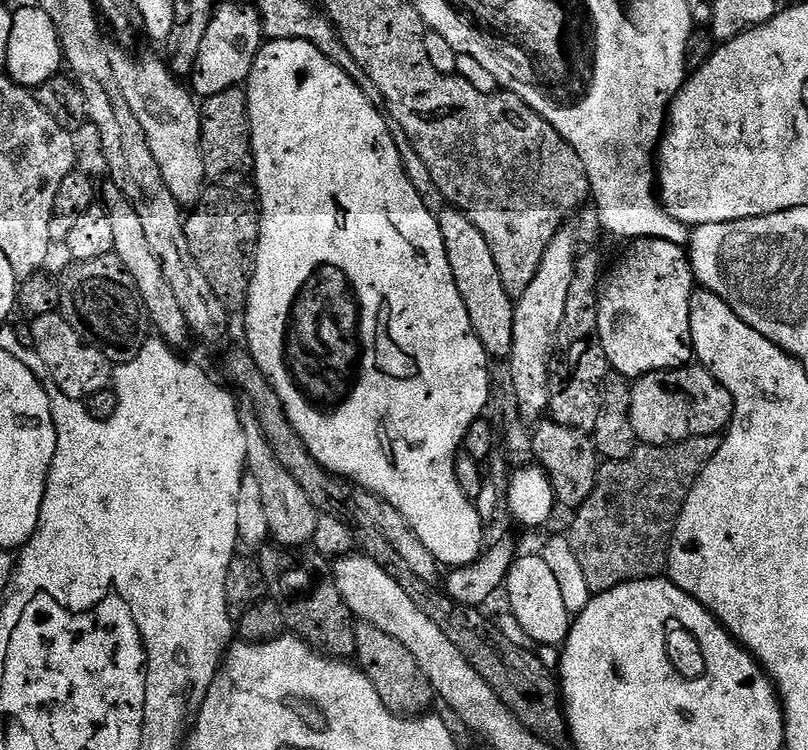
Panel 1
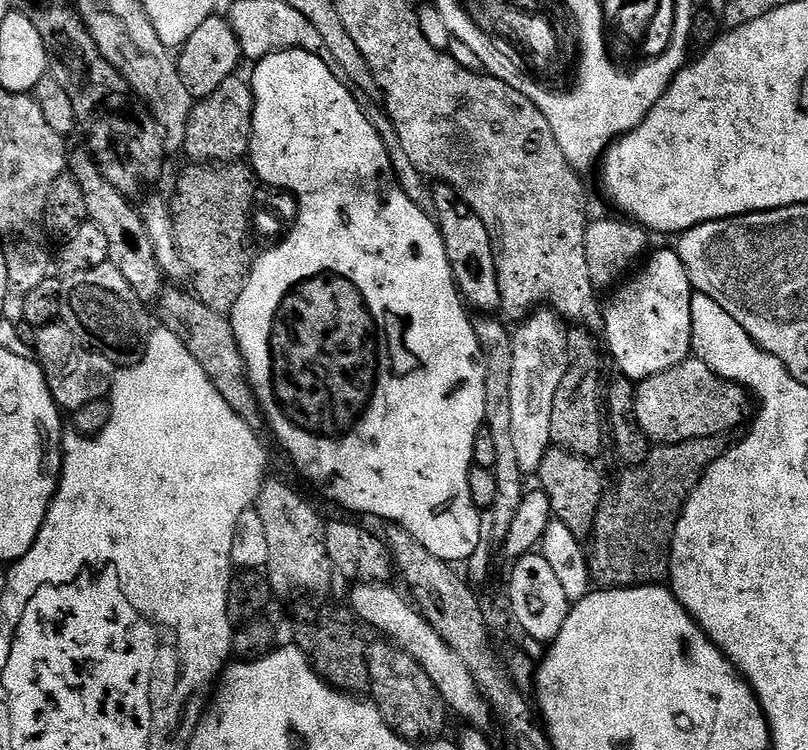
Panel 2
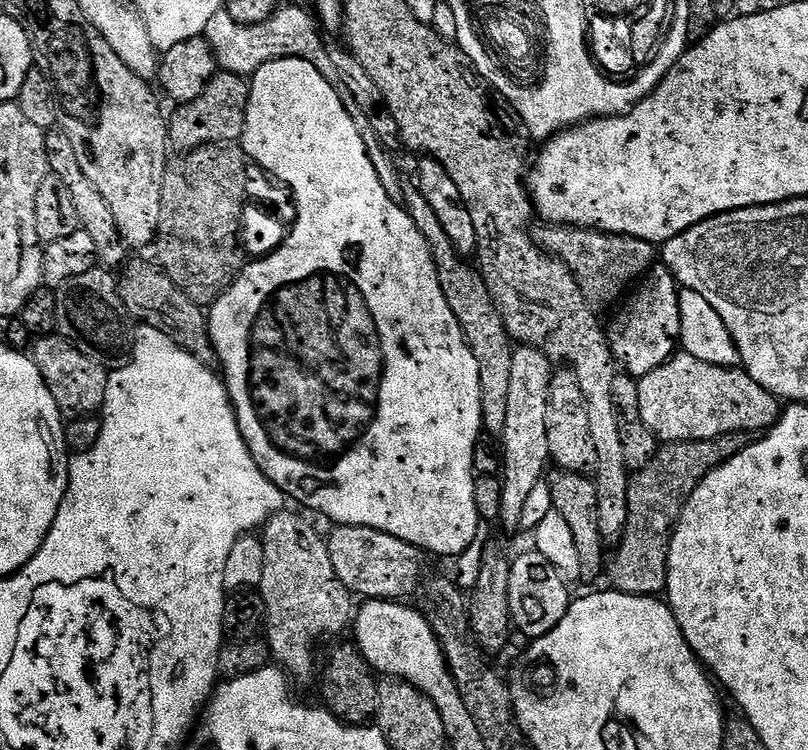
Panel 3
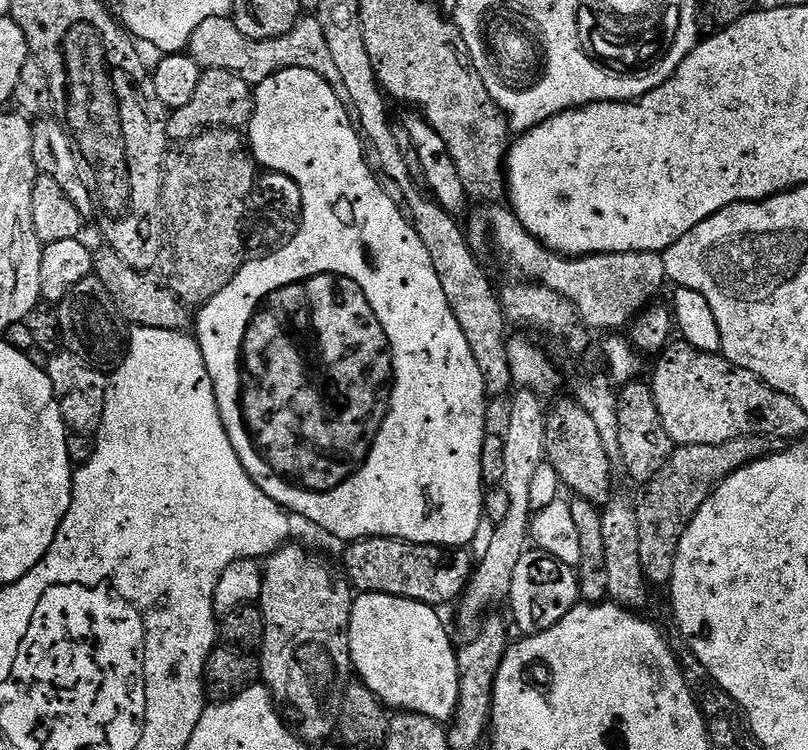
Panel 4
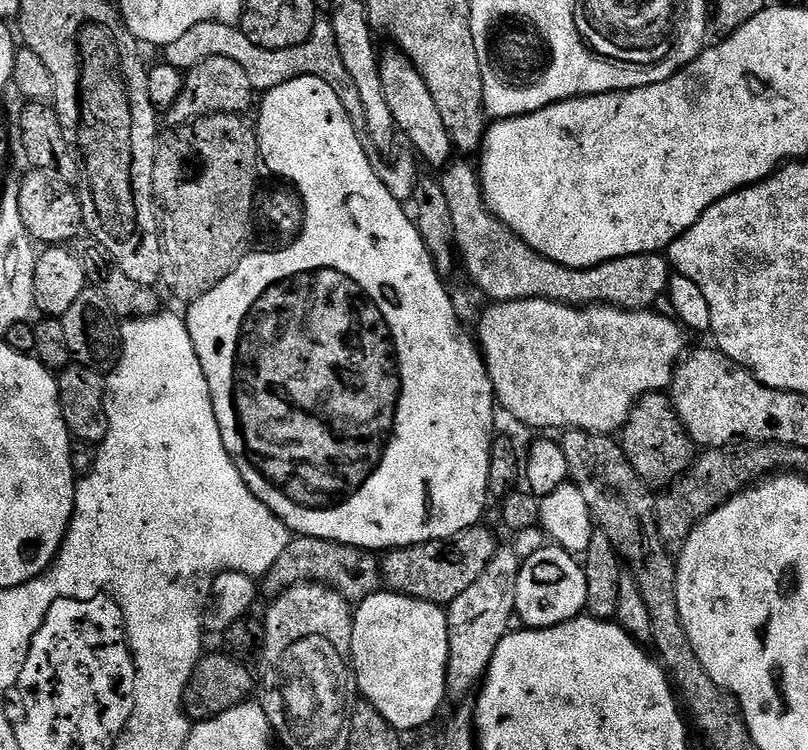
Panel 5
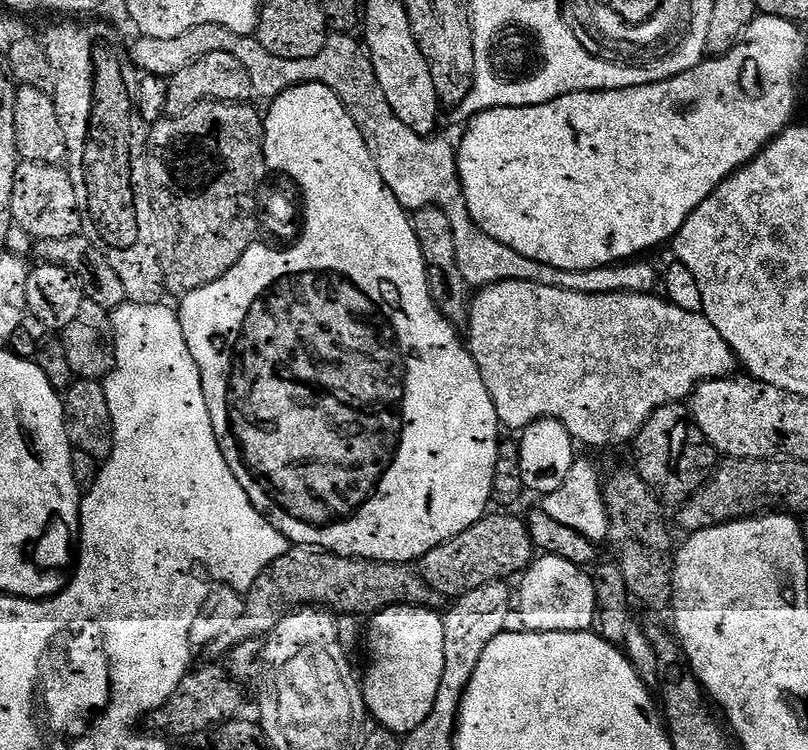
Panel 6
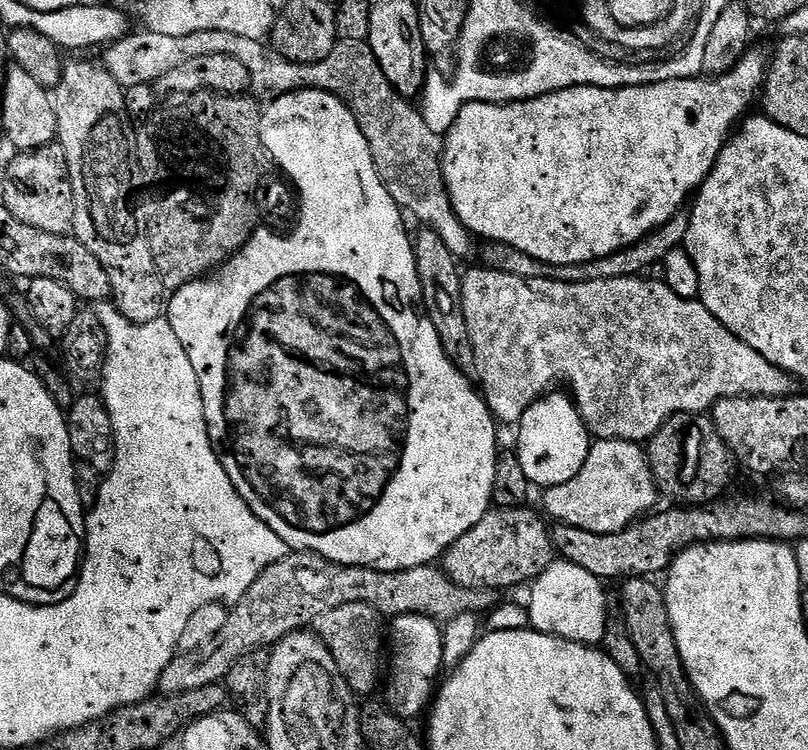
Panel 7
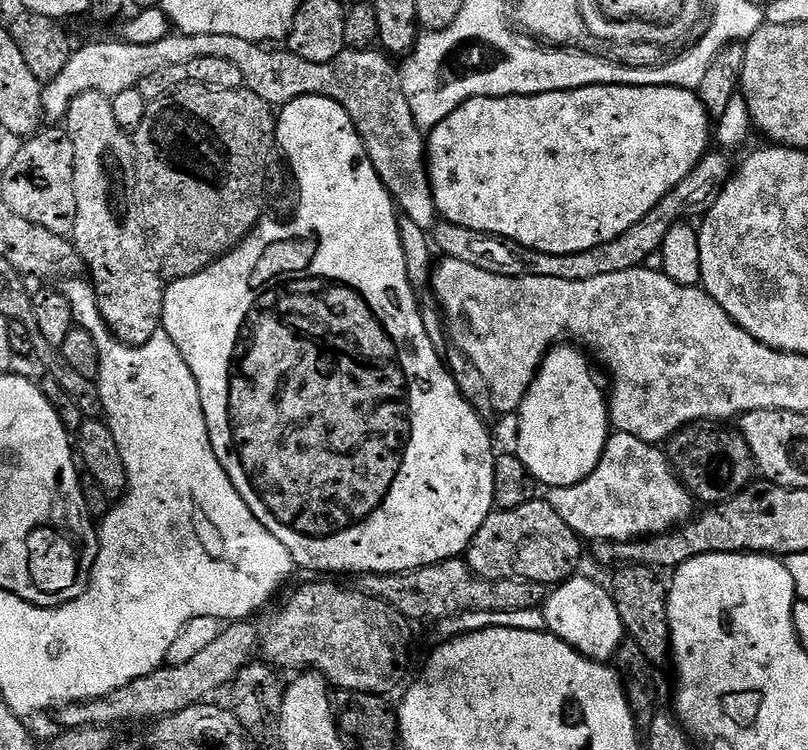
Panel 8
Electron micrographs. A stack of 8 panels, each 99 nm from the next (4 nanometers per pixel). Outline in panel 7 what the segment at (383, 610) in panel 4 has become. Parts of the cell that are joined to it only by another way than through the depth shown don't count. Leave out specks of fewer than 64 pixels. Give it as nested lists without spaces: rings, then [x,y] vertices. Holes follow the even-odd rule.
[[[397,616],[391,621],[390,671],[386,676],[386,688],[388,684],[386,704],[397,716],[413,718],[412,716],[418,715],[424,707],[424,711],[429,707],[434,689],[441,679],[440,672],[442,673],[444,668],[443,641],[441,625],[425,616]]]

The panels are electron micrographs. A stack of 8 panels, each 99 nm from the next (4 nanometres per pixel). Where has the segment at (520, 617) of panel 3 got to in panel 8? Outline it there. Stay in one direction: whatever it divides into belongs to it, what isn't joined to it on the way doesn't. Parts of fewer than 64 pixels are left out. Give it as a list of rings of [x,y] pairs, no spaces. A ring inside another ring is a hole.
[[[577,574],[563,584],[557,584],[547,593],[542,605],[547,631],[578,650],[590,660],[608,662],[615,657],[622,639],[622,625],[611,591]]]

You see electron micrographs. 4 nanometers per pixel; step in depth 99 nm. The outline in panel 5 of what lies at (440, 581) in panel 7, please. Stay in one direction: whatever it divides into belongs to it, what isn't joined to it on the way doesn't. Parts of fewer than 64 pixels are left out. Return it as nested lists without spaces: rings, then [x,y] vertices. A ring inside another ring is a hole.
[[[296,536],[289,539],[286,550],[278,557],[278,562],[262,577],[262,592],[268,598],[275,598],[280,593],[296,584],[325,584],[349,602],[359,602],[370,598],[382,588],[382,564],[371,552],[365,552],[354,546],[330,542],[322,538]]]

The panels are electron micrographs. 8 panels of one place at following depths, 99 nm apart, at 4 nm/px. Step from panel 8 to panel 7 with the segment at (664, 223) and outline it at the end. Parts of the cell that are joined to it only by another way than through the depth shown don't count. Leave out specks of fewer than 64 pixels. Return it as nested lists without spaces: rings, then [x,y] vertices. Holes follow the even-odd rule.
[[[681,210],[676,213],[674,218],[670,218],[670,222],[658,226],[653,232],[646,234],[646,238],[642,238],[636,244],[626,246],[622,250],[618,250],[606,258],[598,258],[597,260],[586,262],[585,264],[575,264],[574,266],[566,266],[565,268],[538,262],[534,258],[530,258],[530,254],[522,254],[522,250],[518,250],[509,244],[488,242],[483,245],[483,263],[487,265],[487,267],[496,269],[498,272],[514,274],[523,280],[547,278],[549,280],[565,280],[573,284],[574,282],[590,282],[591,280],[626,278],[627,276],[638,276],[647,273],[647,268],[652,268],[655,264],[656,267],[663,265],[666,254],[670,254],[670,250],[674,250],[683,245],[687,229],[688,212]]]

